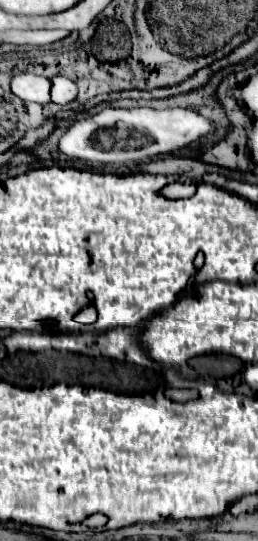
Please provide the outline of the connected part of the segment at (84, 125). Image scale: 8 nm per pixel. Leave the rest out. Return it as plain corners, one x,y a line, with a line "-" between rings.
104,108
92,118
76,120
60,138
58,150
70,158
80,158
86,162
102,162
102,164
132,164
144,162
144,158
154,158
160,154
172,154
188,146
188,142
196,142
196,138
204,136
212,124
200,114
188,108
170,108
170,110
154,110
154,108

